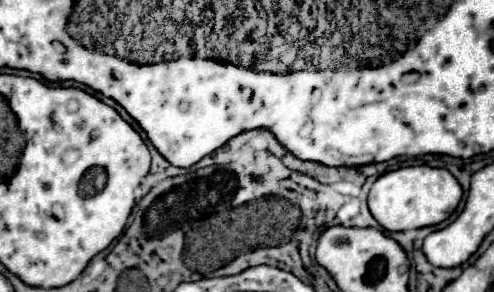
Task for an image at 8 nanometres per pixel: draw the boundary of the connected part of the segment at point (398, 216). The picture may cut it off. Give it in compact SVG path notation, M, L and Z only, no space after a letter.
M408 166L382 174L370 188L368 208L378 224L388 230L414 230L422 226L434 226L444 222L460 204L462 186L446 168Z

